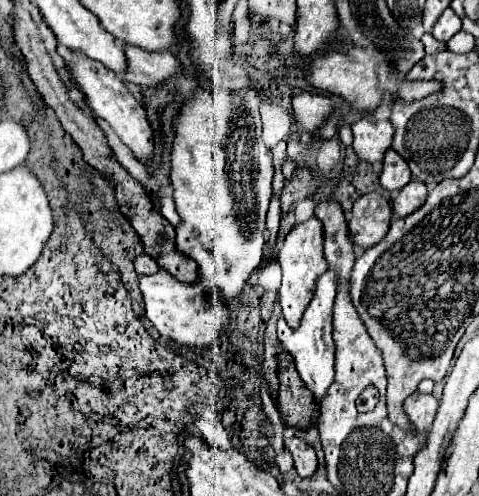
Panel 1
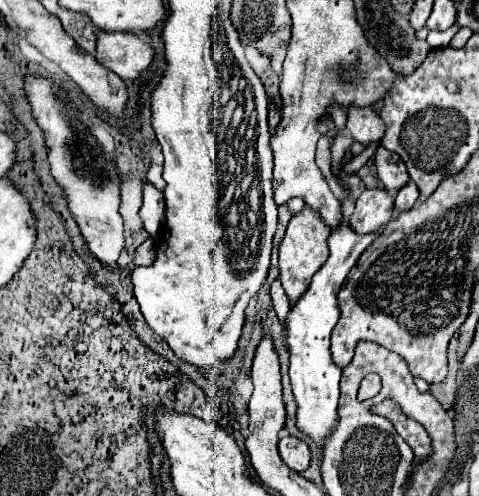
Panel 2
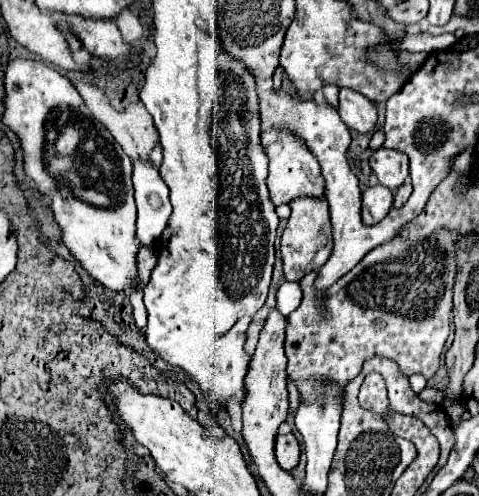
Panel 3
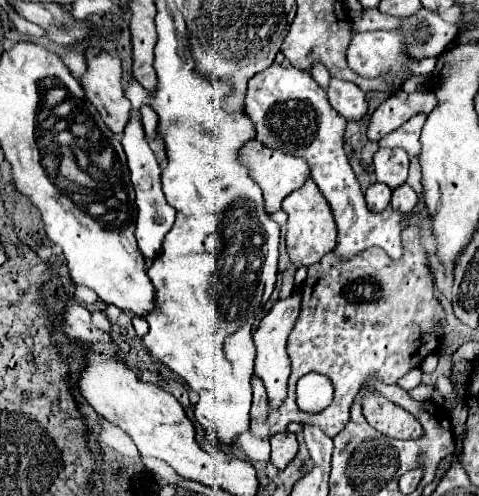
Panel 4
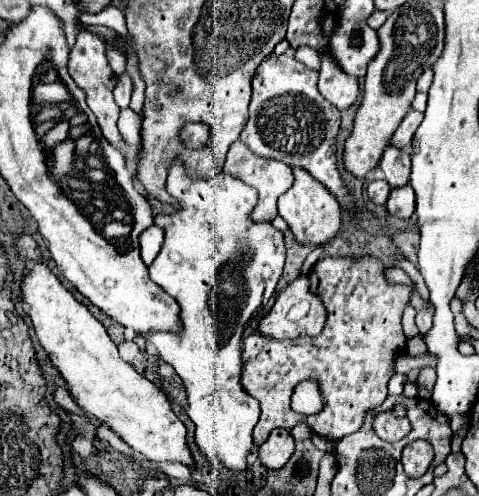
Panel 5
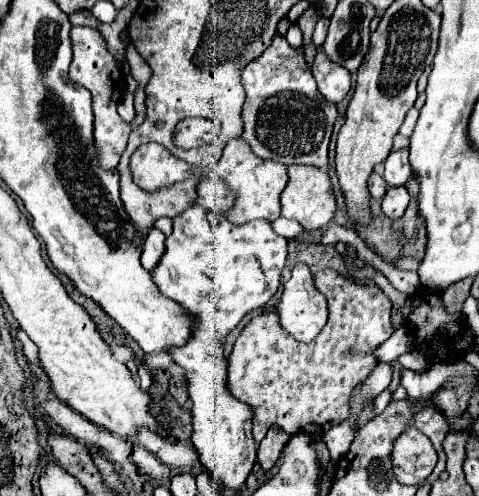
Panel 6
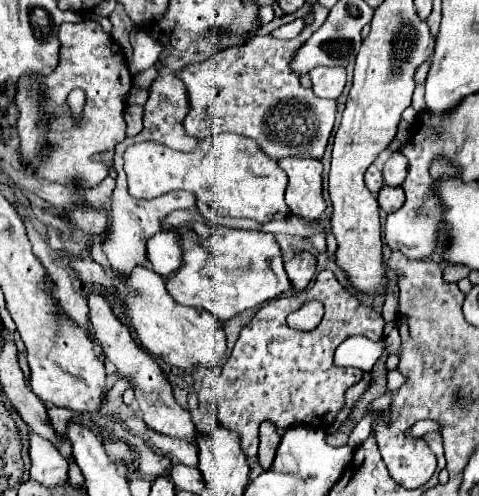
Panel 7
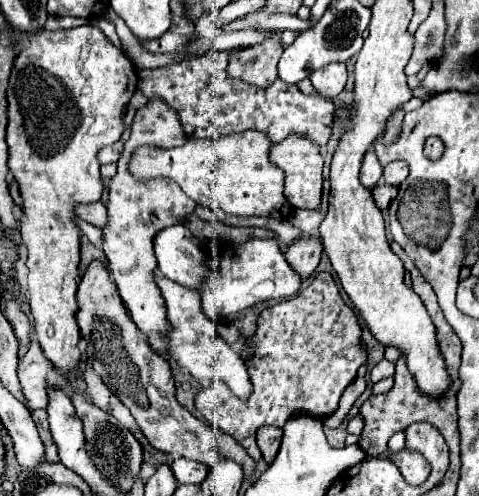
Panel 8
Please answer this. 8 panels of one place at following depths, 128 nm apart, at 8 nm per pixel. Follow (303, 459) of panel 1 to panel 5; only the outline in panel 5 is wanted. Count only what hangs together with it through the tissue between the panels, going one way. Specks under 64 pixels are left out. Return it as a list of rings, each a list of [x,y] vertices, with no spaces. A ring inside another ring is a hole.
[[[272,430],[268,440],[260,446],[260,462],[270,470],[280,470],[294,454],[294,438],[288,430]]]

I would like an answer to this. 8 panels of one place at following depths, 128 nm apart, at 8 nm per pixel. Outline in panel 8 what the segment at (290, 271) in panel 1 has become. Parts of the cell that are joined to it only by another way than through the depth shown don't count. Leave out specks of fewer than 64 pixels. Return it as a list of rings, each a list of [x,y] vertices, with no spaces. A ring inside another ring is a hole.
[[[292,134],[284,142],[272,146],[270,162],[274,162],[278,168],[282,168],[286,172],[284,196],[294,208],[308,208],[308,210],[318,210],[320,208],[322,164],[324,164],[324,160],[322,160],[320,148],[314,142],[310,142],[308,138],[302,138],[298,134]]]

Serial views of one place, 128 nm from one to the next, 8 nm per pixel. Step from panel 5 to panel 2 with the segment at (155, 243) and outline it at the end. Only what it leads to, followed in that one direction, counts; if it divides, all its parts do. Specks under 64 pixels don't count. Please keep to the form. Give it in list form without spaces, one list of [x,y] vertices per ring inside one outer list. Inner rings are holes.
[[[146,184],[144,186],[144,204],[140,208],[140,218],[152,238],[156,238],[164,228],[164,210],[166,210],[164,194],[158,192],[152,184]]]

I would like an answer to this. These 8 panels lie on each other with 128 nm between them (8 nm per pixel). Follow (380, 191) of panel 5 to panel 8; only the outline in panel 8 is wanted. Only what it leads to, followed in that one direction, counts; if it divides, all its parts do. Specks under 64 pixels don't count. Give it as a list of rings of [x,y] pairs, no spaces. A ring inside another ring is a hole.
[[[374,150],[366,152],[364,160],[362,160],[362,170],[360,170],[360,180],[366,188],[374,188],[382,178],[382,164],[378,162]]]

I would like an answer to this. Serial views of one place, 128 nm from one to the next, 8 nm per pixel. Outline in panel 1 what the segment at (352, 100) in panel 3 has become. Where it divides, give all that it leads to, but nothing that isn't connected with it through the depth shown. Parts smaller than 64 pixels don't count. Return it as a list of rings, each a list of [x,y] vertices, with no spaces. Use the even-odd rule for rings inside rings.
[[[362,118],[356,124],[352,124],[352,132],[354,152],[358,154],[360,160],[370,164],[384,160],[384,154],[390,150],[394,136],[394,126],[388,118],[386,120]]]

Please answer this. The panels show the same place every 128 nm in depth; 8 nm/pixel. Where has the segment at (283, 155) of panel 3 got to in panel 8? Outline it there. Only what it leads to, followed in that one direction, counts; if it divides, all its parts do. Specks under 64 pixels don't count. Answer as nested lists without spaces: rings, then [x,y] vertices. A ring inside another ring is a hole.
[[[246,130],[210,140],[190,138],[184,146],[168,150],[156,146],[140,146],[136,152],[132,152],[128,170],[138,180],[174,180],[198,206],[208,210],[224,210],[230,216],[284,218],[288,206],[282,194],[284,172],[268,160],[268,152],[268,136],[264,132]]]

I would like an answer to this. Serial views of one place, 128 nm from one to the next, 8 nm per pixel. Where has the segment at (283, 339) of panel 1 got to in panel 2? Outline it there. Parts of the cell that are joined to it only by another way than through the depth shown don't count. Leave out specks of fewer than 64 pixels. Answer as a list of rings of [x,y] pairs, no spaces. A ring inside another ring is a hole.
[[[346,220],[330,234],[330,258],[326,264],[314,274],[310,288],[296,302],[296,306],[286,316],[286,344],[290,350],[290,380],[292,390],[298,402],[298,428],[306,432],[318,446],[322,446],[324,438],[332,432],[338,422],[338,396],[340,396],[340,374],[342,370],[334,364],[330,354],[330,334],[338,322],[340,310],[336,294],[348,276],[350,268],[356,264],[360,254],[374,242],[376,234],[360,236],[356,234]]]

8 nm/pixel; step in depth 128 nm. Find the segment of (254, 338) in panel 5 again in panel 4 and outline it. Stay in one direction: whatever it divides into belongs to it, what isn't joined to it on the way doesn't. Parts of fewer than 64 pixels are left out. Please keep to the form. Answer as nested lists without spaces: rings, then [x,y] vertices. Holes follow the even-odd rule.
[[[414,222],[402,232],[402,246],[404,254],[400,260],[392,260],[382,248],[368,248],[362,254],[354,256],[352,260],[338,260],[334,252],[328,252],[324,260],[312,264],[308,268],[306,282],[302,284],[302,312],[294,324],[287,341],[287,353],[292,360],[292,374],[288,380],[288,396],[280,408],[272,408],[268,404],[268,396],[264,384],[254,376],[254,404],[252,404],[252,422],[250,432],[258,438],[272,438],[274,434],[286,430],[288,422],[308,422],[320,426],[328,436],[336,436],[350,418],[350,404],[354,396],[364,386],[366,378],[376,376],[386,384],[396,384],[406,372],[420,366],[426,356],[434,354],[440,346],[442,332],[446,326],[446,312],[438,298],[434,296],[434,282],[432,282],[432,260],[430,252],[420,244],[420,224]],[[308,372],[324,374],[332,380],[334,386],[334,400],[322,412],[302,412],[296,404],[296,382],[300,376]]]

